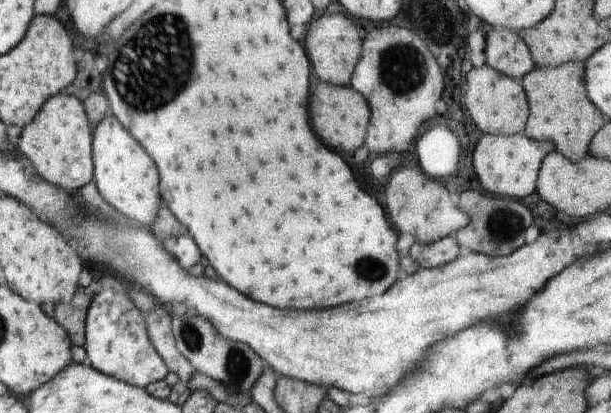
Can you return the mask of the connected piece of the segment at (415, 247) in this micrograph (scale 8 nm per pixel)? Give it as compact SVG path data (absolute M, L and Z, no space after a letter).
M449 235L431 244L415 242L410 247L408 255L417 262L419 269L428 269L449 264L457 260L457 256L460 256L462 252L464 250L457 244L453 235Z

